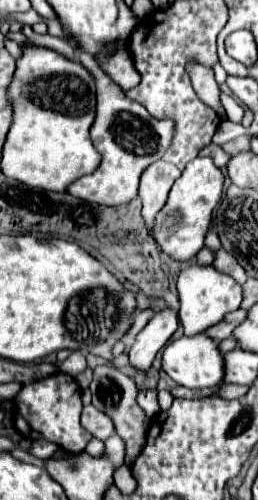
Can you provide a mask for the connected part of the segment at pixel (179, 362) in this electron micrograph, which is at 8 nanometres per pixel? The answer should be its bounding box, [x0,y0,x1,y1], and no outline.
[162,333,224,389]

